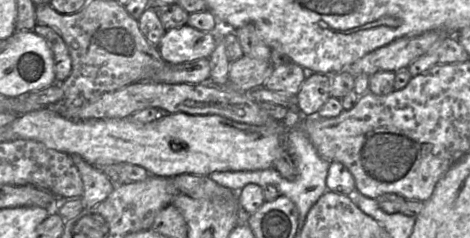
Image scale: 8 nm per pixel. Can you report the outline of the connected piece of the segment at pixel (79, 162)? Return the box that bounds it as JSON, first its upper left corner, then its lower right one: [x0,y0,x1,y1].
[70,154,115,209]

